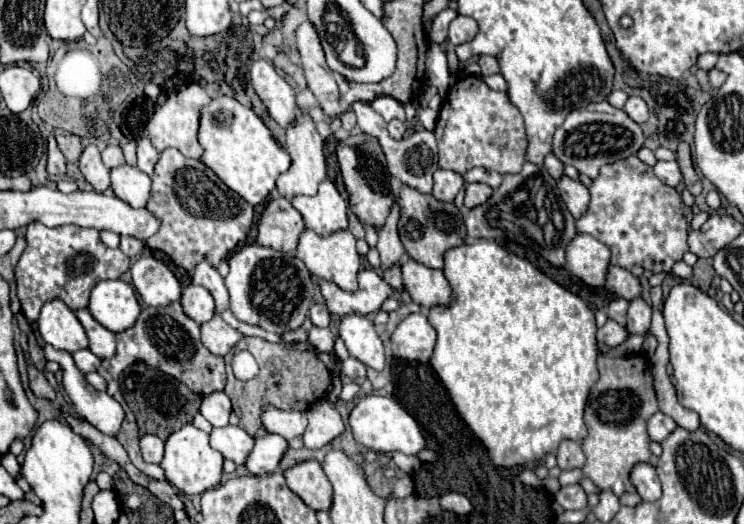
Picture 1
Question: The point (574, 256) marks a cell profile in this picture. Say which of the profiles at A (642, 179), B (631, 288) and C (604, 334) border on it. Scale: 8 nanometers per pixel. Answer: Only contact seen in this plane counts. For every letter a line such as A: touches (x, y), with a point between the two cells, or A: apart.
A: touches (599, 241)
B: touches (605, 275)
C: apart

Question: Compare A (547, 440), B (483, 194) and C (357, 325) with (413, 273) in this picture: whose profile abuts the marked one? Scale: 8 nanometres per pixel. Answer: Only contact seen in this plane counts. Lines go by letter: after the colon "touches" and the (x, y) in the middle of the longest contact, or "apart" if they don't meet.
A: touches (450, 289)
B: apart
C: apart

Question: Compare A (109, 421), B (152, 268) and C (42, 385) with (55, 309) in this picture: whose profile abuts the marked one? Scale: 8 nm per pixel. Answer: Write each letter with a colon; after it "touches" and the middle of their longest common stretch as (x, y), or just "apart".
A: touches (58, 348)
B: apart
C: apart

